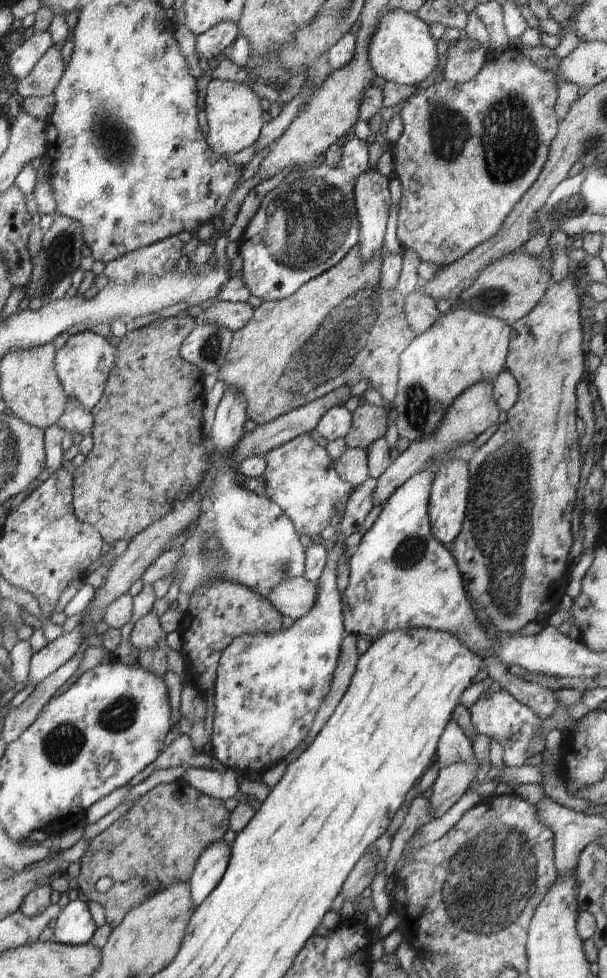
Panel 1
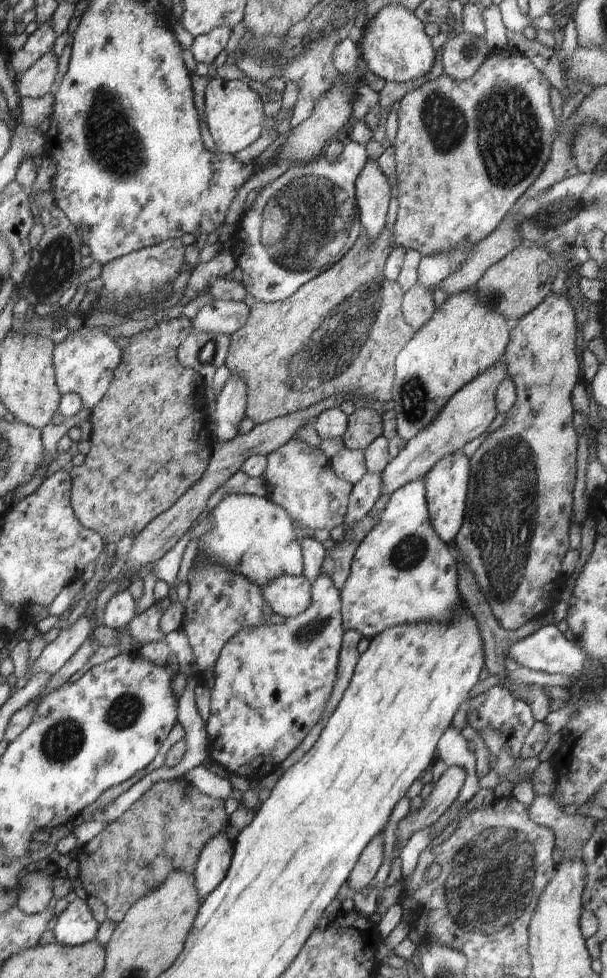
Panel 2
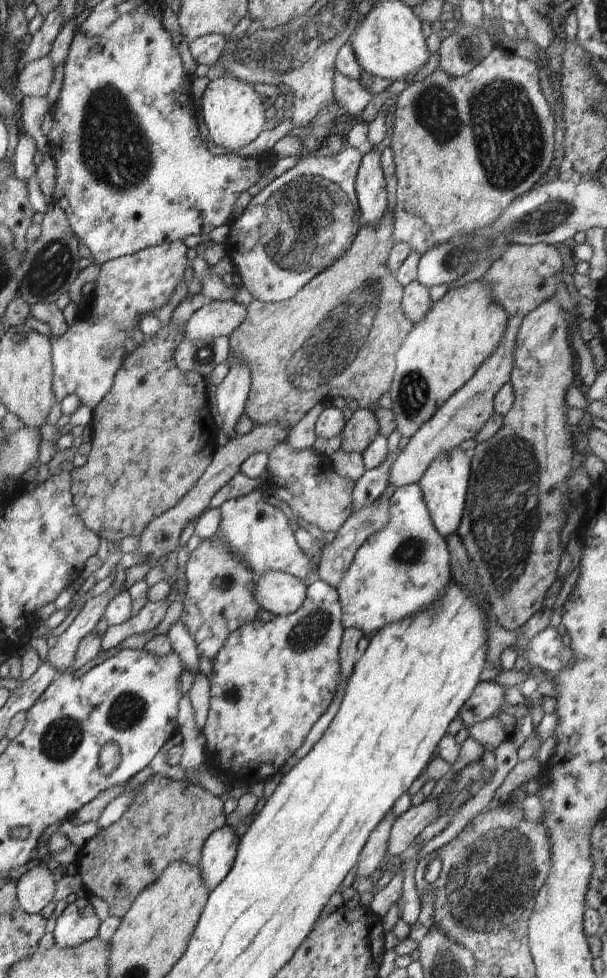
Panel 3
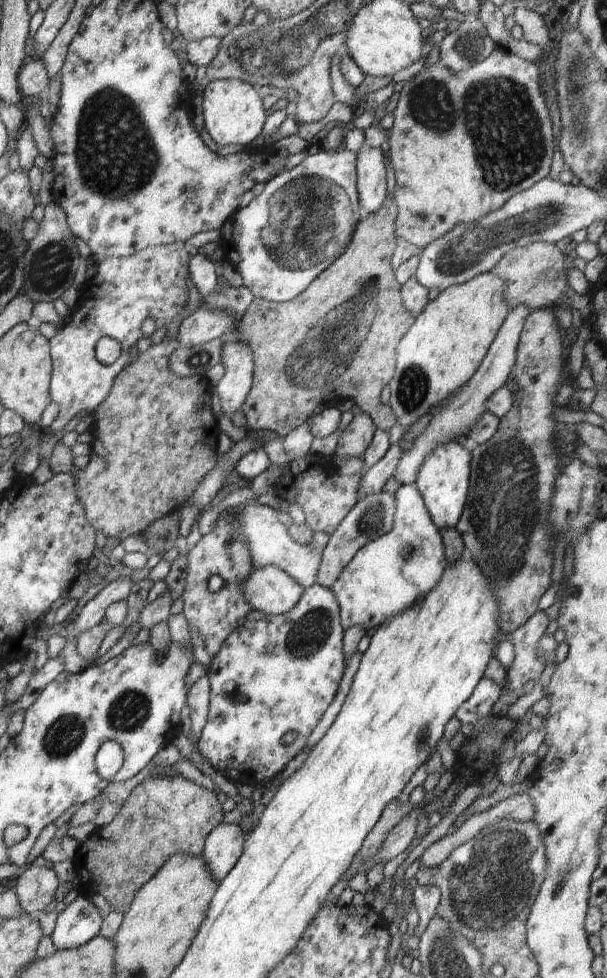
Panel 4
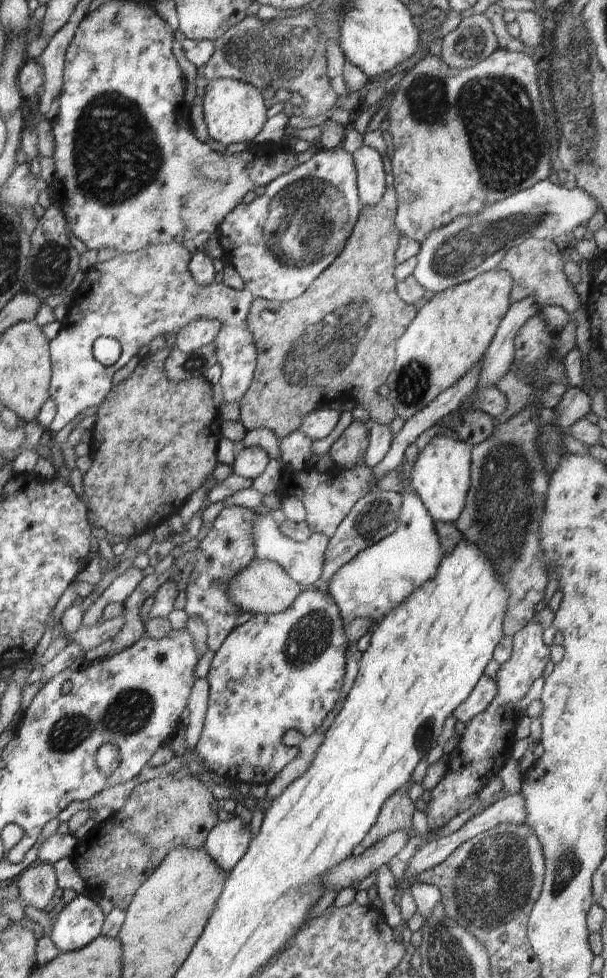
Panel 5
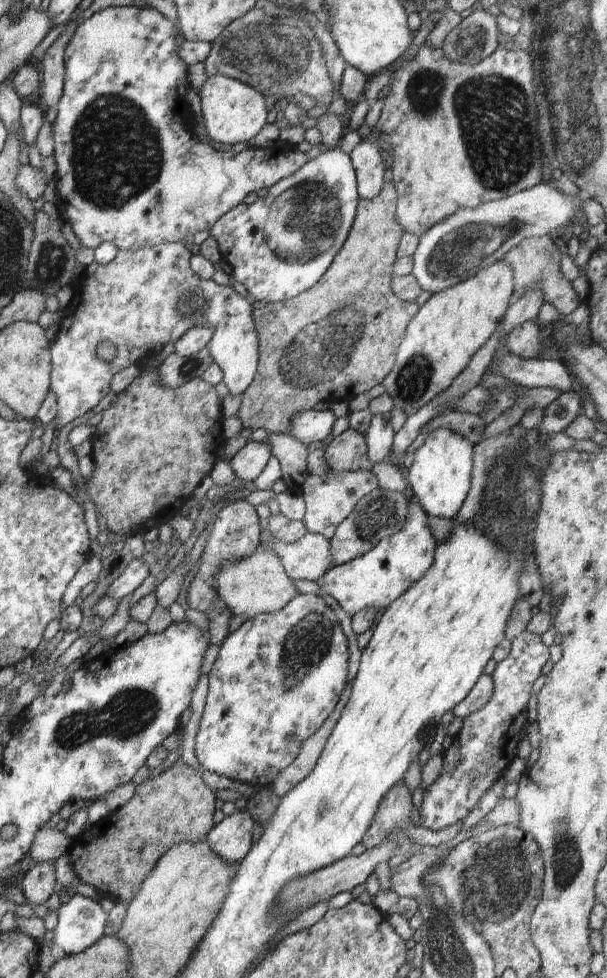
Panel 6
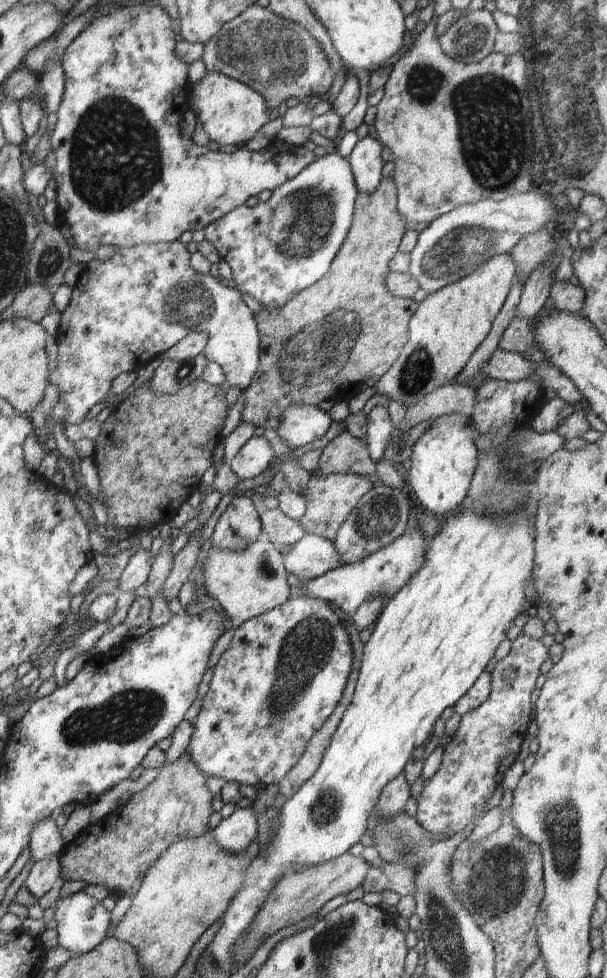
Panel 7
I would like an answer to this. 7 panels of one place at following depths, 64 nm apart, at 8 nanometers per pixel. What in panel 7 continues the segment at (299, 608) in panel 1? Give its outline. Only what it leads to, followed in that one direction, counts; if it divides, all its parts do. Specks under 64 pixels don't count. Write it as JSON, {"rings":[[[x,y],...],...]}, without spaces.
{"rings":[[[265,534],[257,542],[242,551],[224,551],[210,548],[207,558],[202,564],[202,580],[210,597],[218,600],[222,605],[225,616],[232,619],[234,627],[219,637],[214,643],[207,669],[213,669],[220,656],[224,654],[228,644],[234,637],[234,632],[244,622],[261,616],[262,613],[283,606],[293,596],[293,589],[288,585],[287,571],[283,562],[283,555]]]}

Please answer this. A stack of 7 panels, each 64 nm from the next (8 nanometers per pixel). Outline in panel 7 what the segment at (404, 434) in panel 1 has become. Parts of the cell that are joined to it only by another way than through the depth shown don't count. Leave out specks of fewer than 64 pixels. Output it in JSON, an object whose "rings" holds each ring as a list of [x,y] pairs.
{"rings":[[[505,253],[491,257],[470,276],[428,295],[409,321],[408,341],[392,369],[380,378],[377,394],[403,403],[408,408],[436,388],[456,382],[476,348],[490,333],[516,276],[516,264],[510,254]]]}

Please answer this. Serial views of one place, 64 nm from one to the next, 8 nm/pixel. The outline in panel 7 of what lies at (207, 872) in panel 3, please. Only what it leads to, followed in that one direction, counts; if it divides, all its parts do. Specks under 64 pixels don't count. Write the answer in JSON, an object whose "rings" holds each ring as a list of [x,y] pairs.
{"rings":[[[250,807],[238,809],[211,832],[218,847],[225,853],[240,855],[257,834],[257,815]]]}

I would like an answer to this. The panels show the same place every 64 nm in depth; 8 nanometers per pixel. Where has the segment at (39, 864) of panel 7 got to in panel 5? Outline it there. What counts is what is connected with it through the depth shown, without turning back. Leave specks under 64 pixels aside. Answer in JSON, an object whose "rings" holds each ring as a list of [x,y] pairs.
{"rings":[[[42,863],[40,866],[27,866],[17,880],[20,902],[31,906],[36,911],[44,911],[51,904],[58,887],[57,877],[52,864]]]}

